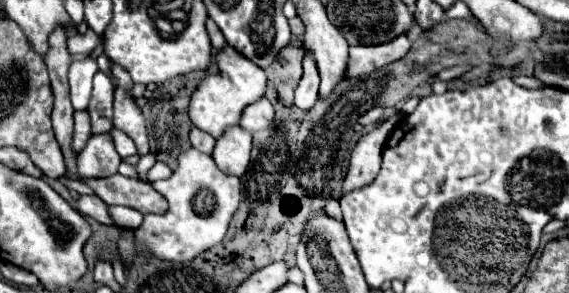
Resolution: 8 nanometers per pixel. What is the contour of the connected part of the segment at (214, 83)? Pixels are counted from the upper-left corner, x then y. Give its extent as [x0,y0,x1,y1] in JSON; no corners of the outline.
[189,48,267,138]

